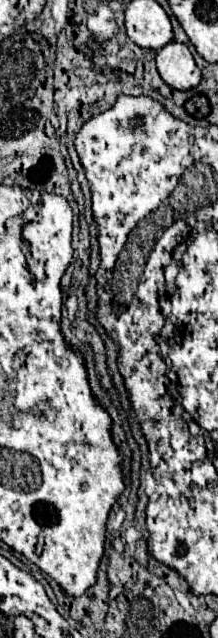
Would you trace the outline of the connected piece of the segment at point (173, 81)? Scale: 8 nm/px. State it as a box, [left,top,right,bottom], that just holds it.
[157,42,201,90]

